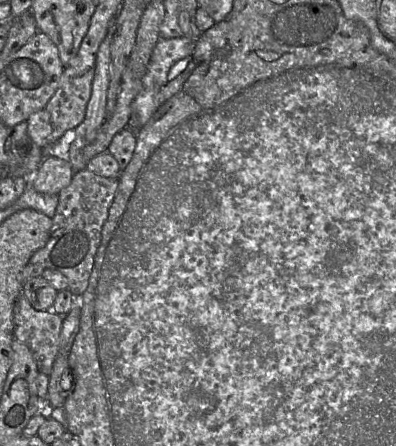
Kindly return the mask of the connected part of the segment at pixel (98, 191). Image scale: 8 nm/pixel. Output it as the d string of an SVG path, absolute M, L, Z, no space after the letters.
M87 168L75 172L71 183L58 194L58 205L52 217L52 229L47 243L34 252L30 258L29 263L39 264L44 268L61 272L67 278L68 290L76 297L76 300L87 288L94 258L101 242L102 227L107 219L109 207L113 202L118 184L119 177L100 176Z

